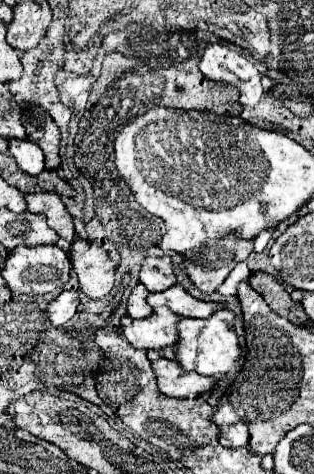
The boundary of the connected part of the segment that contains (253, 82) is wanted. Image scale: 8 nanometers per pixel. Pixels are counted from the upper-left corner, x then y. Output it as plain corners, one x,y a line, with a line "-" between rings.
213,43
205,49
199,69
215,83
233,85
235,89
239,89
239,105
243,107
255,107
265,93
257,67
249,59
221,43

